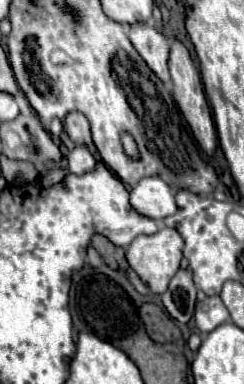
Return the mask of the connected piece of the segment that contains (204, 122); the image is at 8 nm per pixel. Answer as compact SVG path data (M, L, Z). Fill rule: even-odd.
M174 41L172 43L172 49L170 49L170 75L172 75L172 83L174 83L174 101L178 103L184 119L188 121L196 141L200 143L200 147L204 149L206 155L214 155L216 151L216 145L218 145L218 137L216 137L216 127L214 127L214 119L212 119L212 113L210 113L210 107L208 107L208 101L206 101L206 95L204 95L204 87L202 87L202 79L200 79L200 73L196 71L194 63L192 63L192 57L188 53L188 49L180 43L180 41Z

